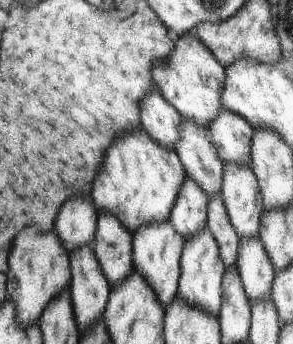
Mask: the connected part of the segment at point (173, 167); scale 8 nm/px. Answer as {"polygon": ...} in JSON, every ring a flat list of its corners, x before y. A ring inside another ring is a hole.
{"polygon":[[138,127,136,132,128,132,110,148,110,156,106,156,106,168,98,172,98,184,94,184,93,203,99,211,108,211,115,214,130,230,138,232,142,226,150,223,168,222,172,207,176,202,178,191,185,179,185,167,181,163,180,154,151,139,151,136,142,128]]}

